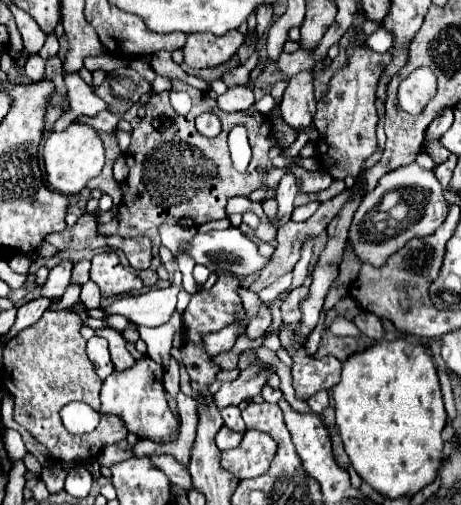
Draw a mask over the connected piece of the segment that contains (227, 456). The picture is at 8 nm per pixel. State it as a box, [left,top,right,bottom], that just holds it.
[222,430,276,480]

